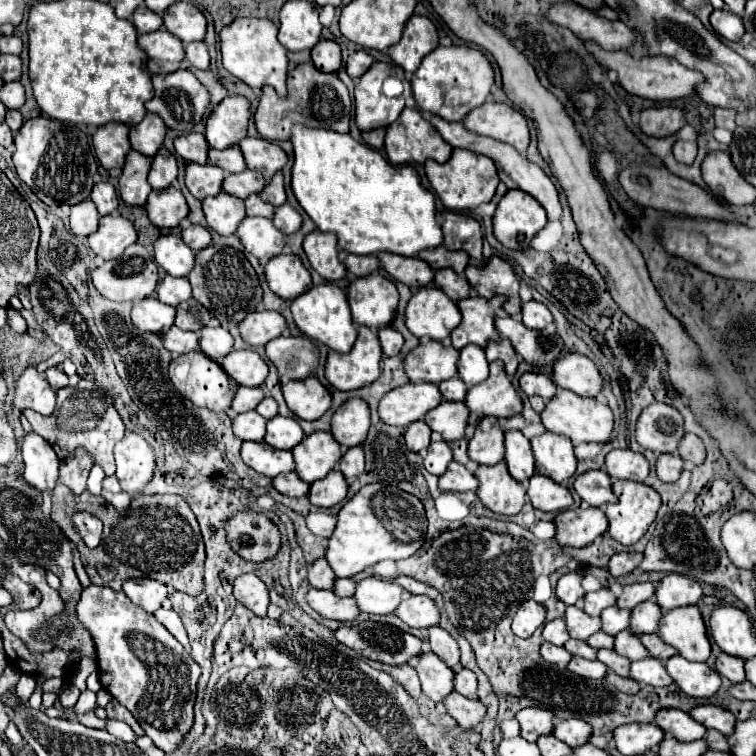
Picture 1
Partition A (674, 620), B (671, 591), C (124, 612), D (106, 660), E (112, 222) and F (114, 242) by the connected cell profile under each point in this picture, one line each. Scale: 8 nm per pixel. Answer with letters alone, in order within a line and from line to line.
A
B
C D
E F

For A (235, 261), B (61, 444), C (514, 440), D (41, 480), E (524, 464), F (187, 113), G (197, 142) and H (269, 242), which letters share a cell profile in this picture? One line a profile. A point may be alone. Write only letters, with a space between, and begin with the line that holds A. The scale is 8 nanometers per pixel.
A
B
C E
D
F
G
H

